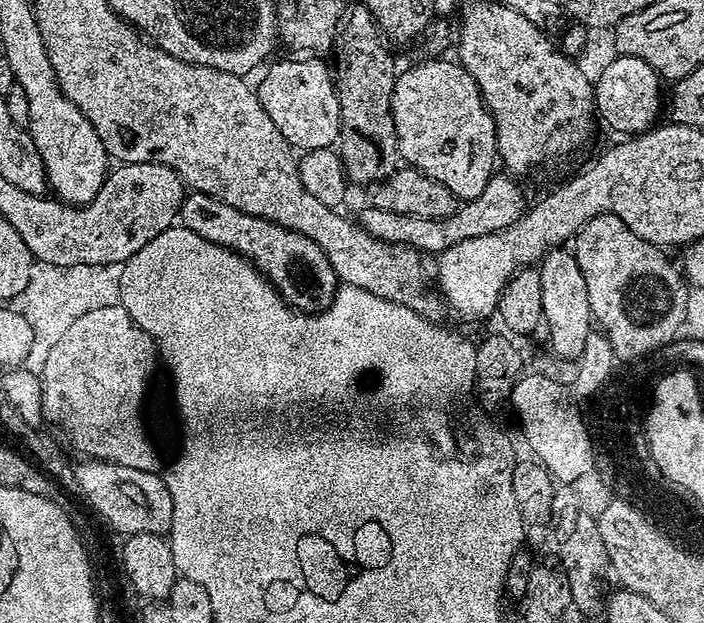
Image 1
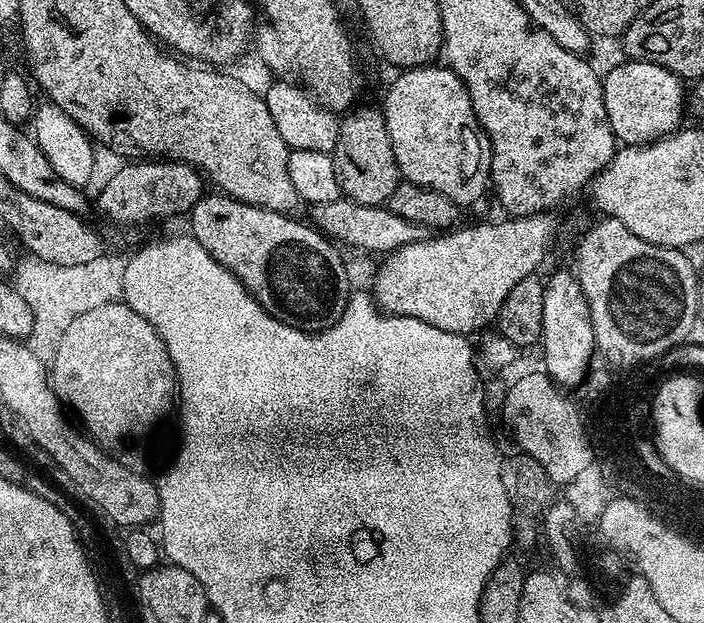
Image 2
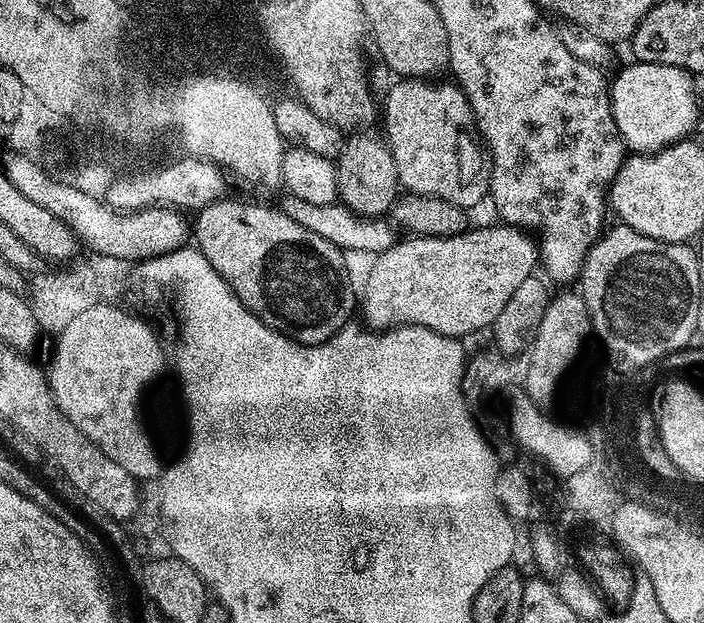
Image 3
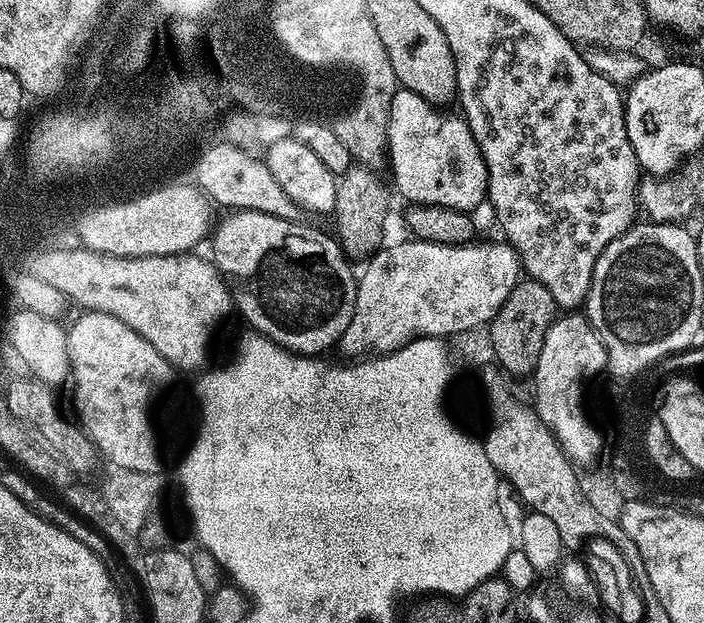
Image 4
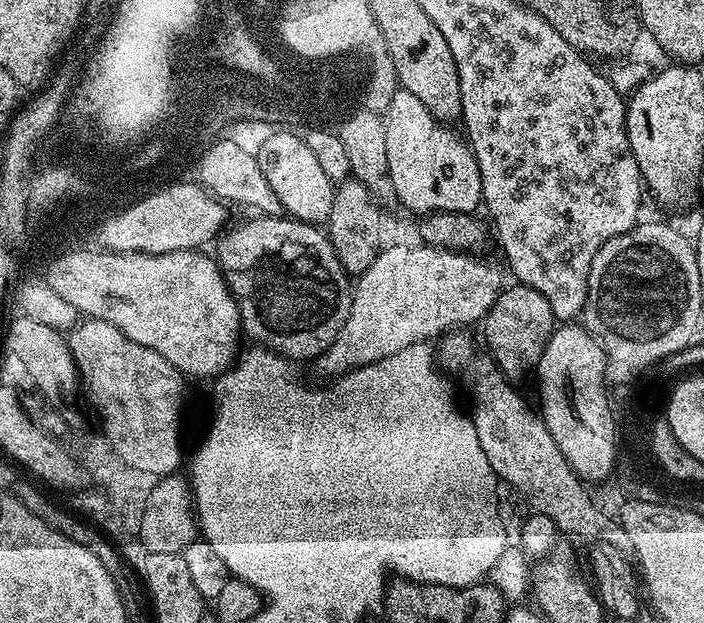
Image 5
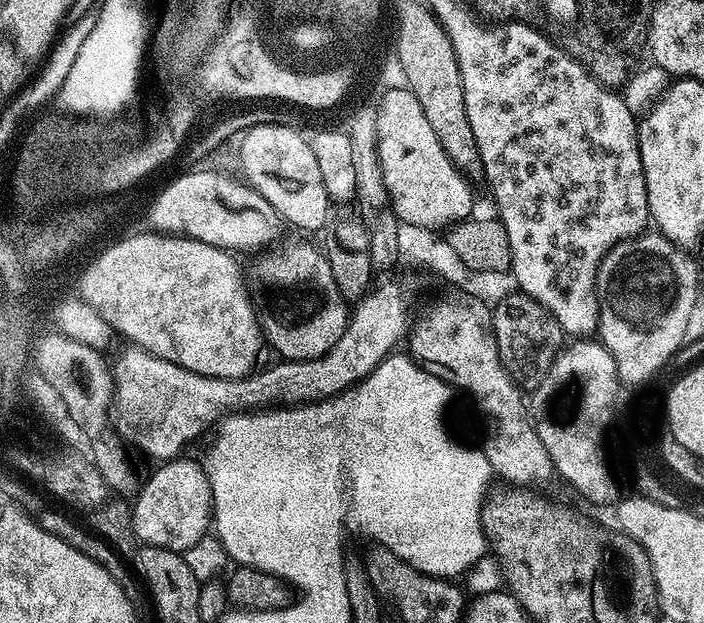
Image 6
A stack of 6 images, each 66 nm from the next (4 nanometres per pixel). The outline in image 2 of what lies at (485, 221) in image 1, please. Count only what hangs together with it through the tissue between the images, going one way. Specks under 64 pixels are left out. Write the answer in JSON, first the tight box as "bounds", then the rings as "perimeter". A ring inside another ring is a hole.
{"bounds":[310,198,430,252],"perimeter":[[[347,198],[311,205],[310,212],[311,223],[325,236],[341,245],[344,243],[352,248],[361,248],[364,252],[396,252],[402,246],[410,246],[419,240],[429,239],[430,236],[429,229],[414,222],[406,222],[406,218],[398,218],[398,214],[394,214],[386,206],[366,206]]]}

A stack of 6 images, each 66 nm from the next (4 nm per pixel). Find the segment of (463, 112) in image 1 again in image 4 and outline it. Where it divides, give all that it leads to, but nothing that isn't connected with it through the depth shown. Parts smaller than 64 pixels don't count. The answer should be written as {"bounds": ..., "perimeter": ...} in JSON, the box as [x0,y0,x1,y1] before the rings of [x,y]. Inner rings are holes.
{"bounds":[386,88,488,213],"perimeter":[[[400,88],[389,104],[392,121],[388,124],[386,156],[392,159],[395,191],[414,204],[433,204],[471,213],[488,194],[488,171],[478,142],[463,115],[441,110],[435,103]]]}

